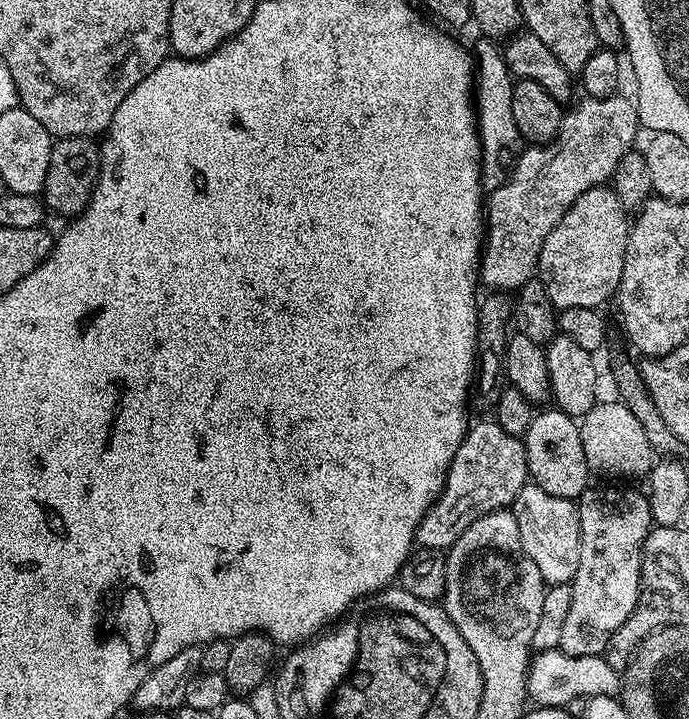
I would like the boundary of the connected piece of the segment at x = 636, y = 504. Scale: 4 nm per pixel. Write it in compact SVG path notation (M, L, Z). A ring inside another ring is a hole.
M585 488L578 501L580 509L580 533L582 534L582 554L578 558L576 577L570 581L572 597L570 611L562 625L562 642L559 651L571 656L599 656L610 642L610 634L630 618L640 593L640 555L644 549L644 539L652 531L652 515L647 495L632 488Z

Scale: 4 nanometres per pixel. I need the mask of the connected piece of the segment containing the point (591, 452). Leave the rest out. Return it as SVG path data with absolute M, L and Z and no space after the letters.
M597 402L579 421L579 426L582 450L586 454L586 462L593 473L601 472L604 476L640 476L640 478L644 478L651 472L654 453L650 442L646 442L646 430L642 430L638 418L634 418L634 414L630 414L630 410L624 404Z

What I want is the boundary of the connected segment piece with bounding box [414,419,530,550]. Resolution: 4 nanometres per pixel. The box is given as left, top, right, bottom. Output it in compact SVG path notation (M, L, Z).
M491 419L488 420L481 424L473 423L462 438L448 473L444 475L444 489L416 527L414 540L419 547L437 550L451 548L462 530L470 526L470 522L491 512L507 509L514 502L518 490L529 483L523 439L502 430L502 426Z

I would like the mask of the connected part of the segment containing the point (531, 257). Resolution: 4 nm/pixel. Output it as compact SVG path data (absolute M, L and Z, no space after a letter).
M624 94L594 98L584 96L571 105L570 111L560 124L558 134L549 144L528 146L515 157L510 168L510 175L504 183L491 189L486 200L486 235L482 240L482 255L478 280L488 290L518 290L527 280L537 275L542 254L542 242L546 242L546 234L558 226L562 214L586 190L607 185L614 174L614 166L636 143L636 133L641 127L640 117L636 115L636 105Z

